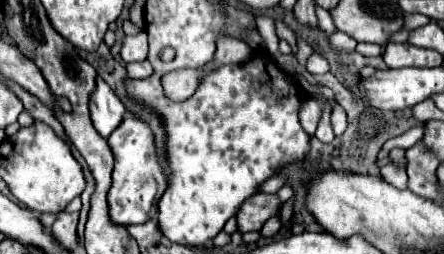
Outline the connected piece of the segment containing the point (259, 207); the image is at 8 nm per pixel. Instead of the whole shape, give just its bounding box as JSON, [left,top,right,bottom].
[237,192,281,232]

